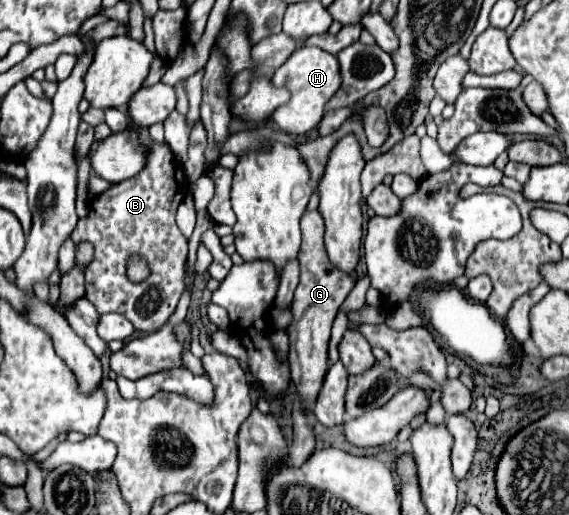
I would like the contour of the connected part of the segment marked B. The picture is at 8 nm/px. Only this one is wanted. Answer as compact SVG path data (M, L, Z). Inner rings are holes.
M136 128L140 138L150 144L150 156L146 168L98 194L90 202L88 218L82 218L72 232L72 242L90 242L94 246L94 258L84 266L86 298L96 306L100 314L118 312L124 314L136 330L156 332L176 310L176 304L184 292L184 262L188 256L186 238L176 226L176 208L188 192L182 164L174 154L160 144L154 144L148 130ZM140 256L154 268L154 276L142 282L128 278L128 258Z

